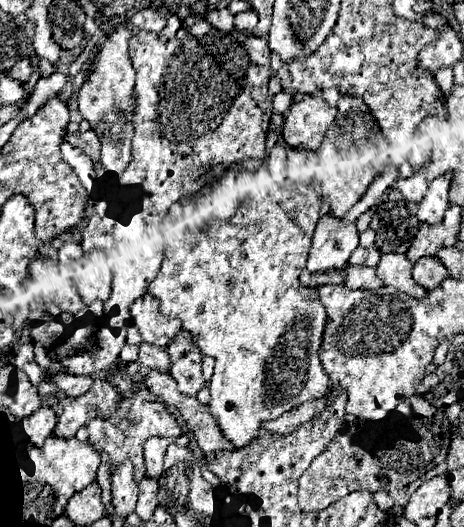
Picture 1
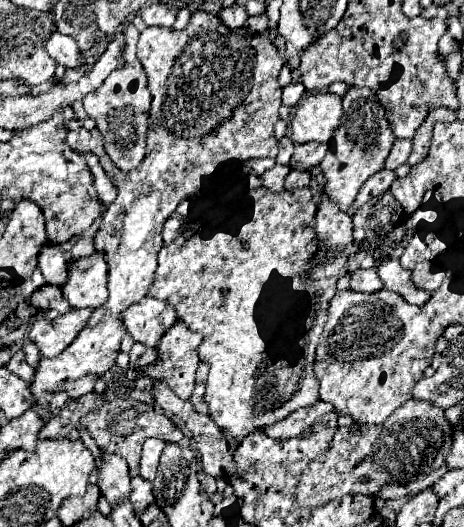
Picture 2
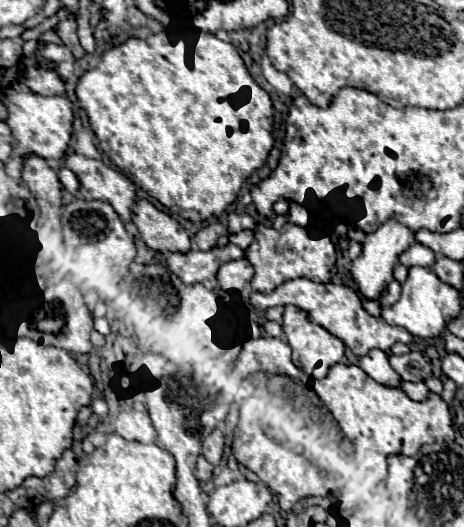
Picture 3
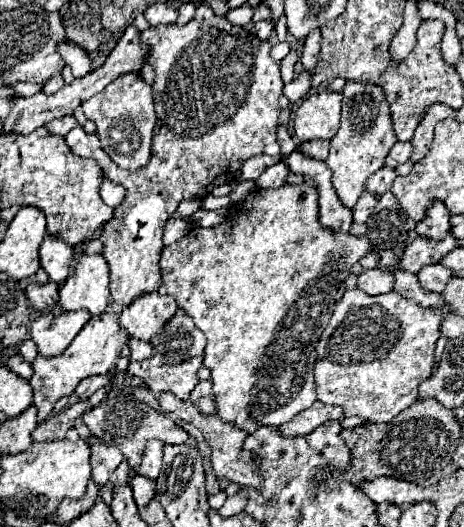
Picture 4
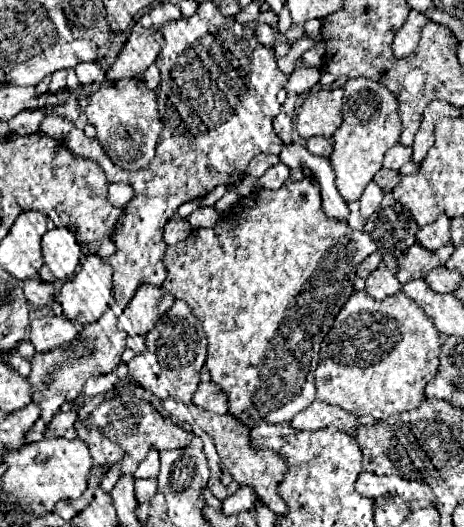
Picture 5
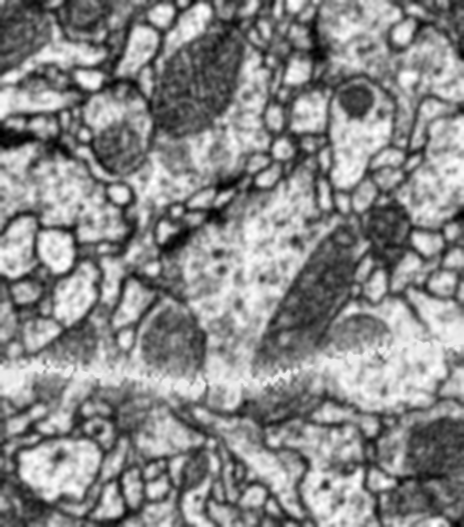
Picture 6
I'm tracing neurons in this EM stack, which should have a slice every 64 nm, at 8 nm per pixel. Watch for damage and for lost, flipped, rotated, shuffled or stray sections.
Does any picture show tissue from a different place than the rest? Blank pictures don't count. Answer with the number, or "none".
3

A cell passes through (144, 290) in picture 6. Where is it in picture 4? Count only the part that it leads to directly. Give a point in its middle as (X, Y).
(149, 313)

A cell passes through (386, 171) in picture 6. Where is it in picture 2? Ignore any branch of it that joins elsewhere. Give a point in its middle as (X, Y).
(380, 183)

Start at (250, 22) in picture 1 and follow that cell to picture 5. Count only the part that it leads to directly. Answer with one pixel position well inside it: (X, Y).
(265, 35)

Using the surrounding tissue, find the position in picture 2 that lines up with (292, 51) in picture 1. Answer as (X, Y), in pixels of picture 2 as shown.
(299, 48)

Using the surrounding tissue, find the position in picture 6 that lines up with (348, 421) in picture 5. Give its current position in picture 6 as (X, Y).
(357, 421)

